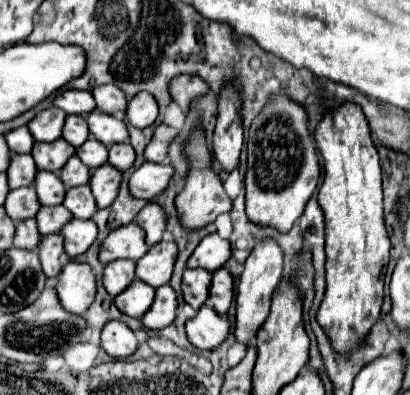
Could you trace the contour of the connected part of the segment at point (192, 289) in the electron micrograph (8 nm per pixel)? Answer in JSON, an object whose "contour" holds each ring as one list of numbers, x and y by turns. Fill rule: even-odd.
{"contour":[[185,270,183,274,183,282,181,282,181,290,183,290,183,298,191,308,199,308,205,300,207,300,207,288,211,282,211,274,205,270]]}

